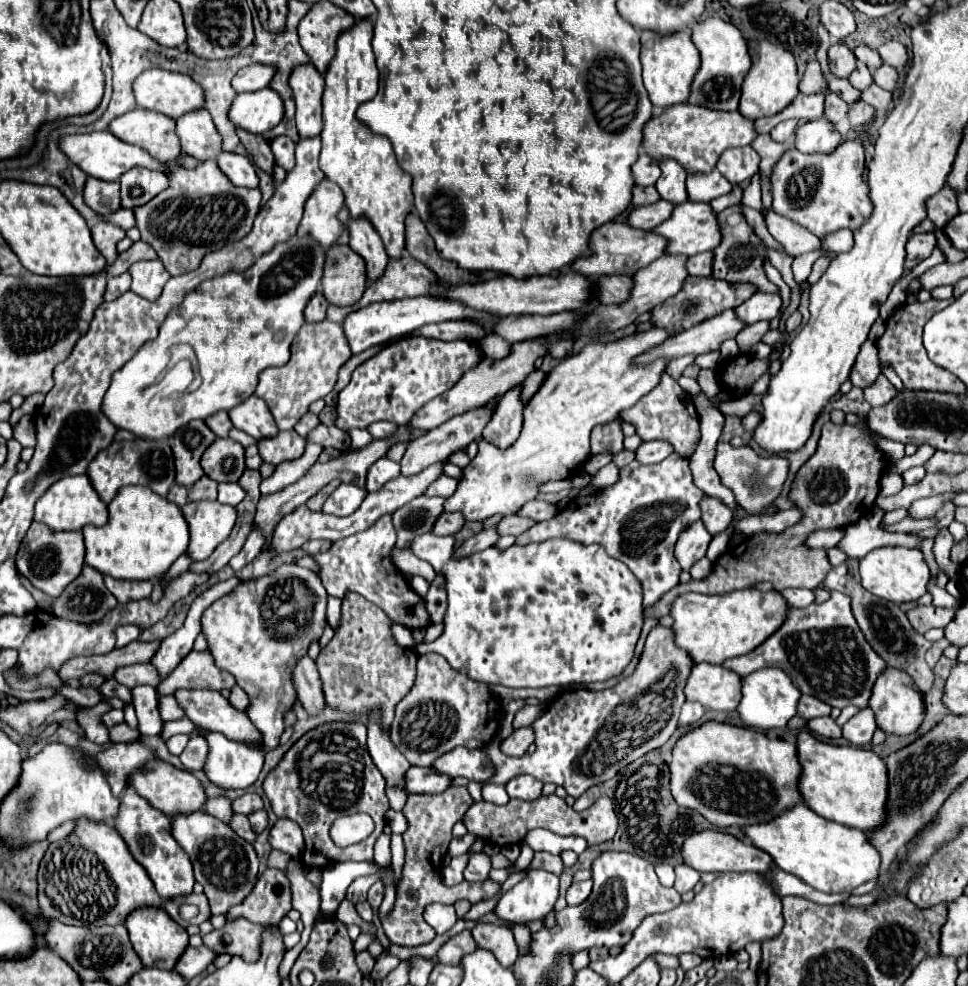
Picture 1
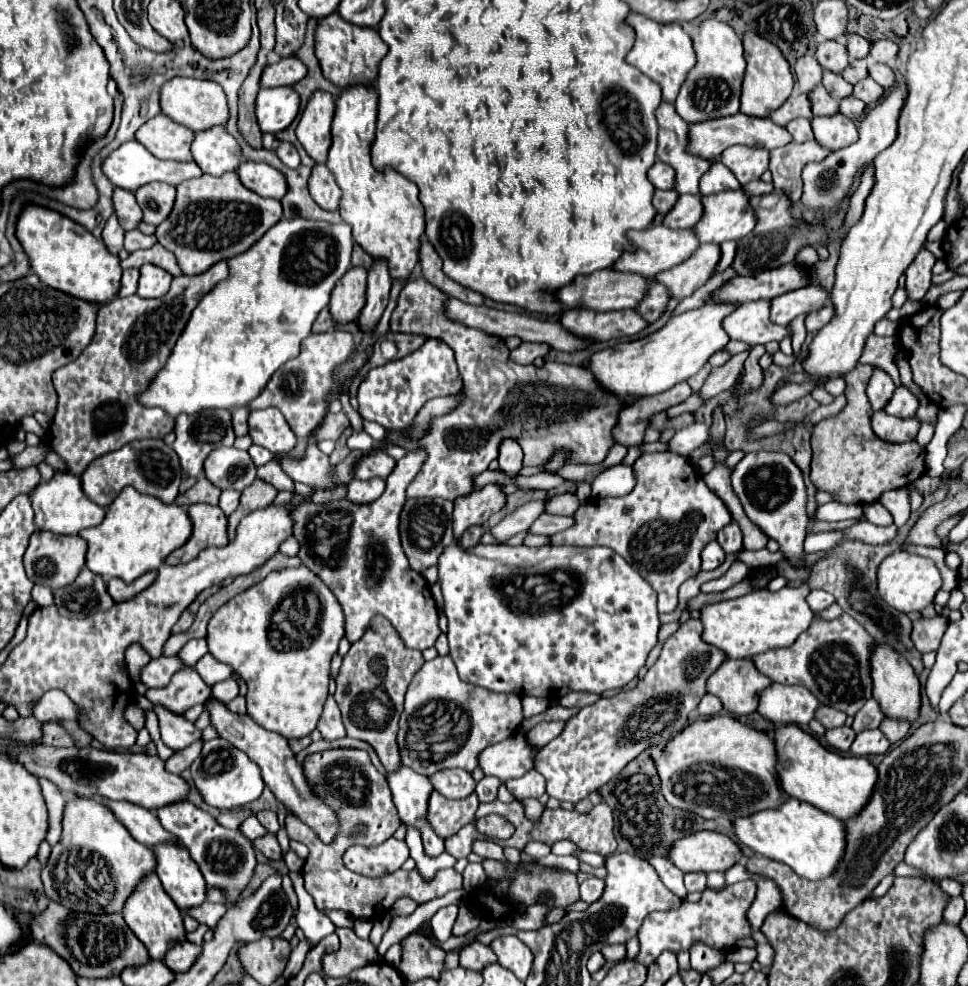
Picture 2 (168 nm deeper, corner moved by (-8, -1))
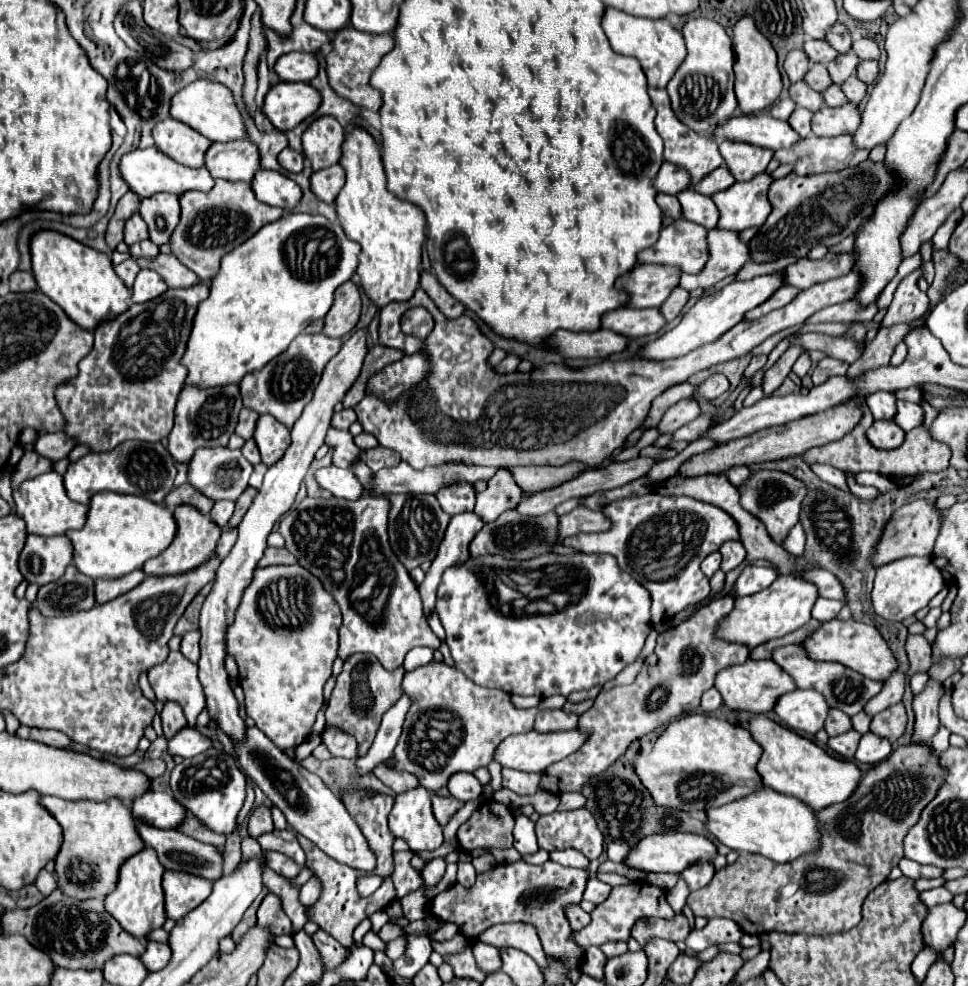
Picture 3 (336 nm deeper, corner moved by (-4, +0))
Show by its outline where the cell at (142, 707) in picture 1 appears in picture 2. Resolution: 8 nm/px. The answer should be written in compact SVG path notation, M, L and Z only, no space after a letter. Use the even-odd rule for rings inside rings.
M154 706L154 712L160 722L160 734L162 742L174 750L182 750L194 740L200 740L200 730L194 728L192 722L188 722L184 716L176 716L174 712L168 712L168 708Z

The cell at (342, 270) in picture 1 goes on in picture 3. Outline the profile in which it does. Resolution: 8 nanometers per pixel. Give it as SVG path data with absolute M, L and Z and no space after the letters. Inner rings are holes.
M352 281L340 285L334 297L334 305L324 317L324 335L332 339L342 339L344 335L348 335L360 319L360 307L362 303L358 287Z

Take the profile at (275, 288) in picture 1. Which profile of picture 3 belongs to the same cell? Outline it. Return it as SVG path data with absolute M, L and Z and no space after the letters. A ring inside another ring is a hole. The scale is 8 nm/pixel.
M288 213L286 217L280 217L276 223L268 223L264 225L256 235L252 235L250 239L246 239L242 245L238 245L236 249L232 249L228 255L224 255L222 265L218 275L212 279L210 283L210 297L198 305L196 317L194 317L194 327L190 333L190 341L188 341L188 349L182 357L182 365L188 367L188 377L186 383L192 383L196 387L208 389L208 387L224 387L228 383L240 383L240 379L256 369L262 369L268 361L272 361L276 355L284 353L288 349L288 345L308 327L308 323L312 323L314 319L322 319L328 309L332 307L334 301L334 291L346 283L348 279L352 279L354 271L356 271L356 263L358 263L358 251L360 247L356 243L352 243L338 221L328 221L324 215L308 215L308 213Z

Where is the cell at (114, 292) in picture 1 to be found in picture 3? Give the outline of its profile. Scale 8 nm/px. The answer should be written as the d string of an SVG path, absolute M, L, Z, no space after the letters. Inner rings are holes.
M126 259L124 263L116 265L114 269L116 269L118 277L120 277L120 279L126 283L126 287L128 287L128 289L132 287L132 283L134 283L134 279L136 279L138 271L140 271L140 267L138 267L138 263L136 263L134 259Z

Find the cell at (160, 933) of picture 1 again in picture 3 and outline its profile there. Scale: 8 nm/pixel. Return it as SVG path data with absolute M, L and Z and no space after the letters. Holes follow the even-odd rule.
M144 847L140 853L128 857L124 861L124 865L120 865L120 875L118 875L118 883L116 889L106 895L104 899L104 907L108 909L108 913L134 937L138 939L146 939L146 935L152 929L158 929L164 925L166 921L166 913L164 913L164 891L162 891L162 875L164 875L164 865L158 861L156 851L152 851L150 847Z

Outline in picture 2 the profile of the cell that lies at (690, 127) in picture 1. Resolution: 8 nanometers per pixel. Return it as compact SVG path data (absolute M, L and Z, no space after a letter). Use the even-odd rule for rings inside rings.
M742 112L728 116L728 118L716 118L716 120L704 120L702 124L688 124L688 152L692 152L694 156L706 158L710 162L714 162L728 146L734 144L742 144L742 146L754 146L754 148L780 148L786 146L788 142L792 142L792 136L788 134L786 128L774 124L770 118L754 118L754 116L746 116Z

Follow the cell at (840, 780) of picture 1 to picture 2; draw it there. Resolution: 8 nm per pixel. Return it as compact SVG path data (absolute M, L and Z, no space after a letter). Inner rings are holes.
M780 726L776 730L778 750L778 780L792 798L808 802L826 814L846 822L872 798L872 786L876 786L876 766L868 758L842 756L824 748L812 734L798 726Z

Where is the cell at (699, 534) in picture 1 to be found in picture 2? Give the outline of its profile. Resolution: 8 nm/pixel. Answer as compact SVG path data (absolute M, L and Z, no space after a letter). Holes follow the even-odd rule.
M712 540L712 544L704 546L702 552L702 570L714 570L724 562L726 552L720 548L720 544L716 540Z

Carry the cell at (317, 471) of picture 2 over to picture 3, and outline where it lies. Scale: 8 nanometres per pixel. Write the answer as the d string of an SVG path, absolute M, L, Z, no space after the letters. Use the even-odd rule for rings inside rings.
M334 465L324 467L316 473L316 481L320 483L320 487L324 487L326 491L330 491L334 497L340 497L340 499L356 501L364 495L362 483L356 479L356 475L350 469L344 471Z

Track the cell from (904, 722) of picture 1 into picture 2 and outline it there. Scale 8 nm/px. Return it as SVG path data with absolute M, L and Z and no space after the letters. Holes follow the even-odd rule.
M876 644L870 662L872 662L872 680L874 680L874 700L880 704L884 716L890 720L908 720L908 722L918 720L922 706L920 682L908 660L890 646Z

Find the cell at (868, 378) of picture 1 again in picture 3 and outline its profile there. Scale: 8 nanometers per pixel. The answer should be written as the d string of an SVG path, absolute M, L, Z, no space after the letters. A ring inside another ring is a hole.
M878 391L878 393L872 393L868 399L868 409L874 417L874 421L880 421L880 419L894 419L896 415L896 397L892 393L886 393L886 391Z

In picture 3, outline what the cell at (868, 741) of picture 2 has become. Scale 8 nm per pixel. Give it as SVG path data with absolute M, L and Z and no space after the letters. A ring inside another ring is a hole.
M868 731L866 735L862 735L860 739L860 745L858 745L858 751L856 751L856 759L860 763L880 763L884 759L888 759L892 753L892 745L888 739L882 739L882 737L876 737L872 731Z

